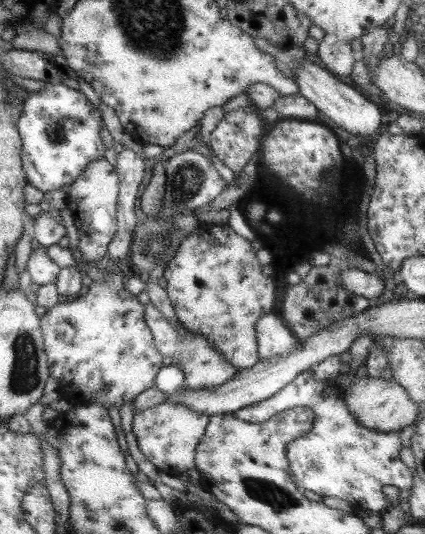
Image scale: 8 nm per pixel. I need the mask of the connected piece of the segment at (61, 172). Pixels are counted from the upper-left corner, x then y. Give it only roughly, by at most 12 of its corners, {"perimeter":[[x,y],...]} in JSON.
{"perimeter":[[79,89],[26,94],[22,171],[46,193],[104,160],[98,107]]}

